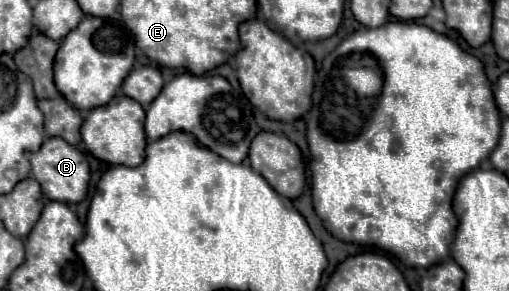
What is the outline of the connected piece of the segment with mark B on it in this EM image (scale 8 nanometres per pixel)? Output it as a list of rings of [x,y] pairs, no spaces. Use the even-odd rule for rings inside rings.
[[[50,137],[42,143],[38,151],[28,155],[28,159],[32,163],[32,175],[40,183],[42,193],[48,199],[62,201],[62,203],[80,203],[86,197],[90,167],[88,167],[88,157],[78,147],[66,143],[60,137]]]

